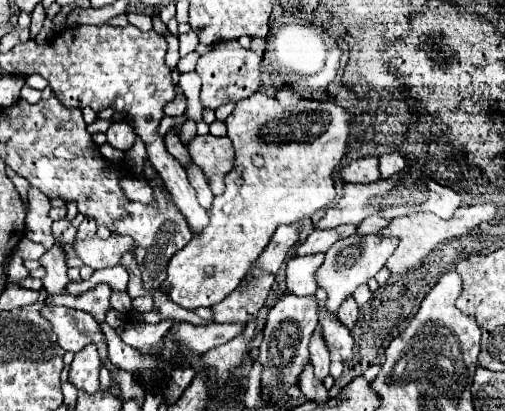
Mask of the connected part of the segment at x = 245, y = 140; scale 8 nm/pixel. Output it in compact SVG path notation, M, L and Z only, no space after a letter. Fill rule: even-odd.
M254 93L248 99L238 101L232 115L226 119L228 137L236 151L236 169L226 181L226 193L214 197L208 209L210 223L202 233L194 235L190 243L180 249L168 263L168 279L164 287L170 287L170 299L184 309L212 307L230 295L248 273L250 265L260 257L274 231L282 223L296 223L316 211L332 205L336 199L334 173L340 169L344 155L348 153L348 137L352 133L352 115L348 109L328 101L300 101L292 111L282 107L278 101ZM214 267L214 275L206 277L204 269Z

